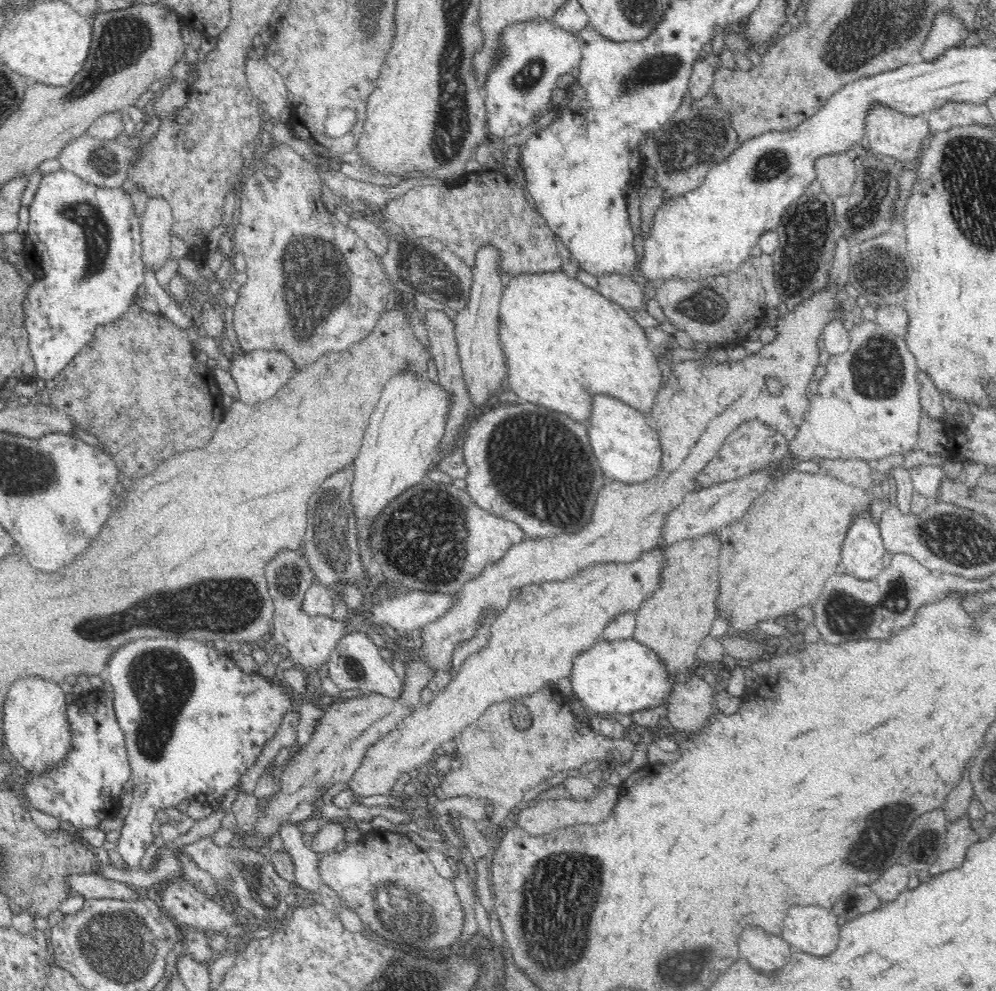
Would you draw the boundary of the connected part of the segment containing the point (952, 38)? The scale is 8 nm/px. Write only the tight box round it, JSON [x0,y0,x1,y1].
[920,12,970,60]

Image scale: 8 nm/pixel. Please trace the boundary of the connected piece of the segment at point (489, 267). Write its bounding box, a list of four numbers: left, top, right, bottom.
[454,245,507,410]

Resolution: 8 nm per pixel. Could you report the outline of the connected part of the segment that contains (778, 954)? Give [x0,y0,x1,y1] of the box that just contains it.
[740,928,790,970]

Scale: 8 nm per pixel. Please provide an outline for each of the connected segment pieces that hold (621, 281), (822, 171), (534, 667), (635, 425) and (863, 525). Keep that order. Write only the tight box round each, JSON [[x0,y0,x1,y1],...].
[[596,273,646,312],[815,154,858,198],[346,548,664,796],[588,396,662,484],[840,511,885,579]]

